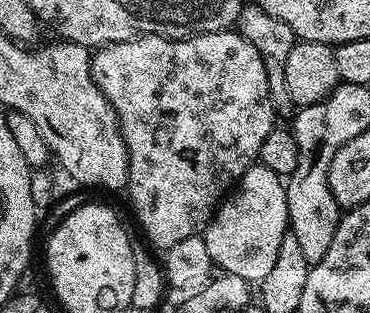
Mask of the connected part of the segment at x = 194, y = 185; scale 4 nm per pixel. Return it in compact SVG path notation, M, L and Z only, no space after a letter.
M236 29L212 31L183 39L167 39L164 35L134 35L127 41L107 43L104 47L96 48L89 60L89 67L93 71L95 85L103 93L103 97L107 97L107 101L113 106L113 112L117 115L118 123L121 124L121 132L129 154L127 192L129 191L129 199L133 202L133 211L145 230L144 238L154 248L168 249L179 245L179 241L187 237L201 235L226 192L236 184L248 167L258 162L257 154L259 149L263 149L263 140L275 126L275 112L267 85L267 69L263 69L263 57L259 49L255 49L255 45L251 45L251 41L247 41Z

